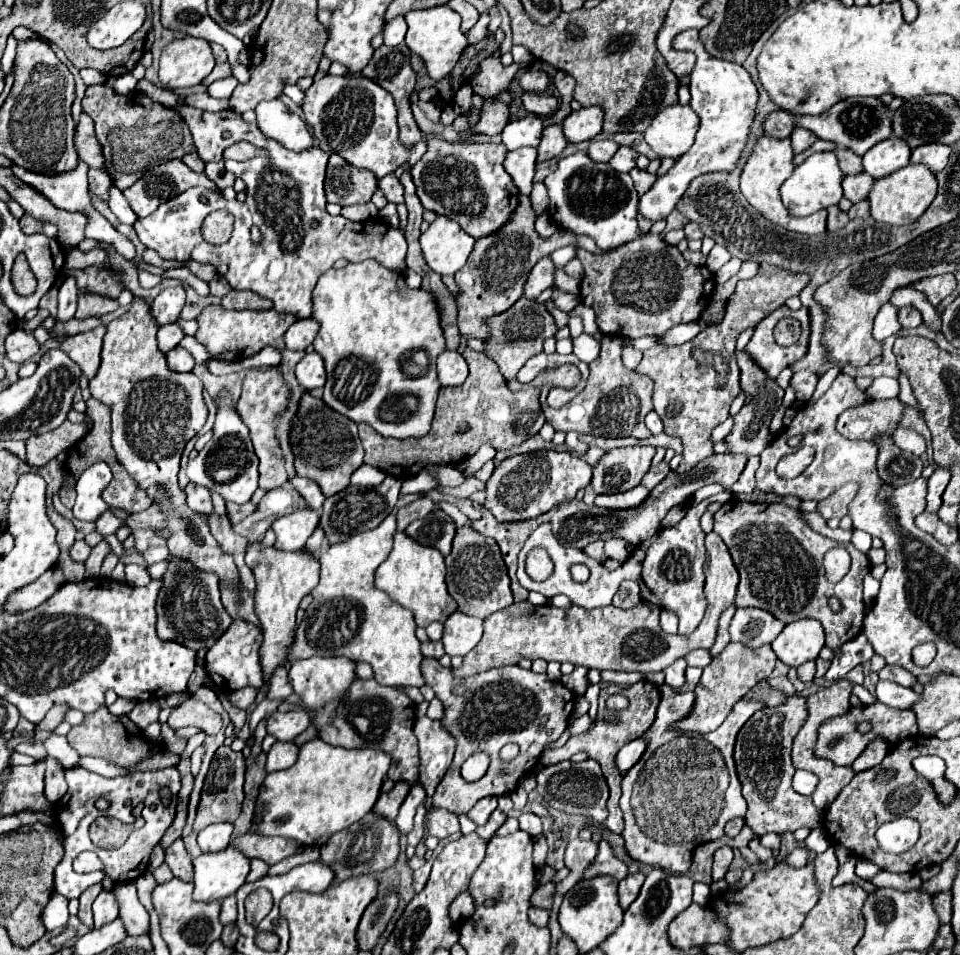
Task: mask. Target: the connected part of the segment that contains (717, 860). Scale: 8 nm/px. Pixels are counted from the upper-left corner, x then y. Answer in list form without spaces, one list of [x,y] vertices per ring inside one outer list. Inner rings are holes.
[[[722,846],[716,854],[714,854],[714,866],[712,866],[712,882],[718,882],[724,878],[724,874],[728,872],[728,866],[732,862],[732,848]]]

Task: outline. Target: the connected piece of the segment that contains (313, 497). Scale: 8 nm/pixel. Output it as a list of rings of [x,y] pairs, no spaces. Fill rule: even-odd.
[[[296,476],[296,478],[290,480],[290,482],[292,482],[292,486],[306,498],[306,502],[310,504],[310,508],[314,508],[314,510],[320,510],[320,508],[322,508],[322,502],[326,500],[326,496],[322,494],[320,486],[318,486],[314,480]]]

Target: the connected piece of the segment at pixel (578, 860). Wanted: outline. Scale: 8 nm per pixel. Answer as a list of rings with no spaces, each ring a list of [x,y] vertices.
[[[576,838],[576,840],[572,840],[568,844],[564,862],[565,866],[570,870],[570,874],[556,886],[555,894],[564,895],[581,880],[584,870],[590,866],[590,862],[594,862],[596,852],[598,852],[598,844],[592,842],[592,840],[584,842],[580,838]]]

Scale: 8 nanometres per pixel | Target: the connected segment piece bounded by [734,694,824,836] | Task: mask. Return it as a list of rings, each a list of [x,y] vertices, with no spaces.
[[[790,696],[782,704],[758,710],[738,732],[734,760],[742,784],[742,796],[748,802],[746,824],[756,836],[768,832],[794,832],[796,828],[822,828],[824,812],[812,804],[810,796],[792,790],[794,766],[790,760],[792,740],[806,720],[806,698]]]

